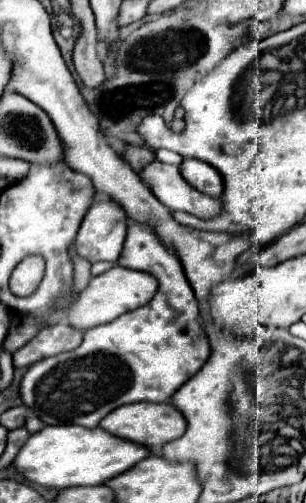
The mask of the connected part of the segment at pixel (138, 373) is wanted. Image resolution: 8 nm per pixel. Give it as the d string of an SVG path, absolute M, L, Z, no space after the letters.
M127 216L127 238L123 244L123 252L117 260L119 266L143 270L155 274L159 280L157 294L149 304L115 318L109 324L95 326L85 332L85 338L79 348L43 358L29 366L25 372L19 394L21 402L35 412L35 416L43 424L79 424L85 428L95 428L101 418L105 418L111 410L131 404L131 402L169 402L173 392L183 386L209 358L209 342L203 330L203 318L199 316L199 302L195 300L193 288L189 286L181 262L171 246L167 246L161 236L155 236L155 230L147 222L135 222Z

